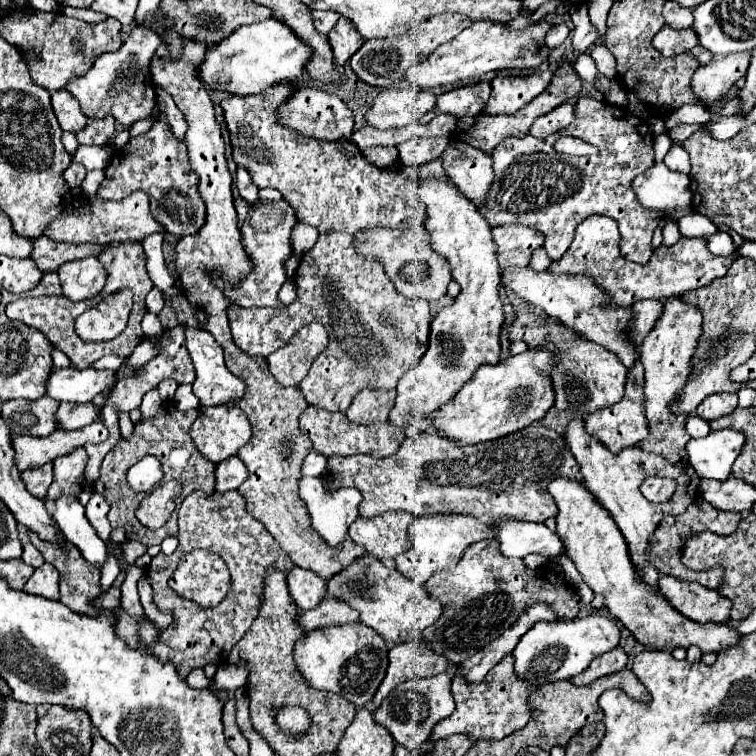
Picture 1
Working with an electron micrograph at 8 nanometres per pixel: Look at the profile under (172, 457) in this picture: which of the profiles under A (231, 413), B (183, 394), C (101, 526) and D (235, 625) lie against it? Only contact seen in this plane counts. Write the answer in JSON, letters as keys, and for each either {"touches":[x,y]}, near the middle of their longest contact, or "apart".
{"A":{"touches":[196,445]},"B":{"touches":[184,410]},"C":{"touches":[108,505]},"D":{"touches":[201,490]}}

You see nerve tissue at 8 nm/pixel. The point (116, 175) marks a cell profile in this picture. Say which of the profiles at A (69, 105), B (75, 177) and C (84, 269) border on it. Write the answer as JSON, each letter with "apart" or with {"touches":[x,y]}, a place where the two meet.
{"A":"apart","B":"apart","C":"apart"}

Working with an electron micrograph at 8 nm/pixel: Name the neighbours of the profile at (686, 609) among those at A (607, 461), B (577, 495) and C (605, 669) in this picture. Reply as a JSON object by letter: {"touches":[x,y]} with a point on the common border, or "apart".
{"A":{"touches":[657,583]},"B":{"touches":[685,615]},"C":"apart"}

